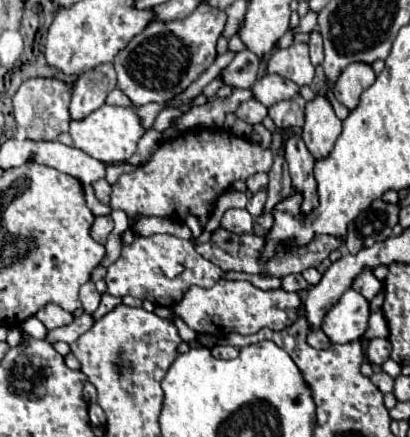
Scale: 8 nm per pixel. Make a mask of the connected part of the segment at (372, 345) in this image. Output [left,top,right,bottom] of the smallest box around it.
[367,338,391,364]

